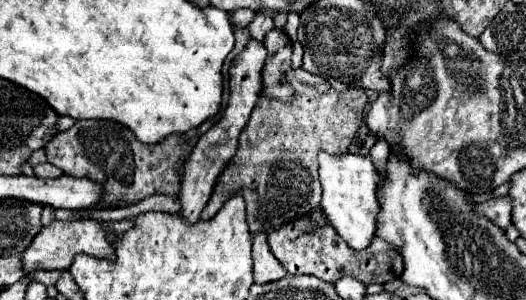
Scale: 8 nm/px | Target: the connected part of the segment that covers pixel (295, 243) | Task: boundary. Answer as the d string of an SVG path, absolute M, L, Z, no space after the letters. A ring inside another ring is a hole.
M322 208L312 210L306 216L298 216L292 222L282 224L268 232L268 244L272 254L284 264L290 274L312 274L322 278L324 282L334 284L342 276L354 276L362 284L386 284L388 280L400 278L404 264L400 254L388 246L382 238L372 238L370 246L364 250L352 250L336 232L336 228L328 222Z

